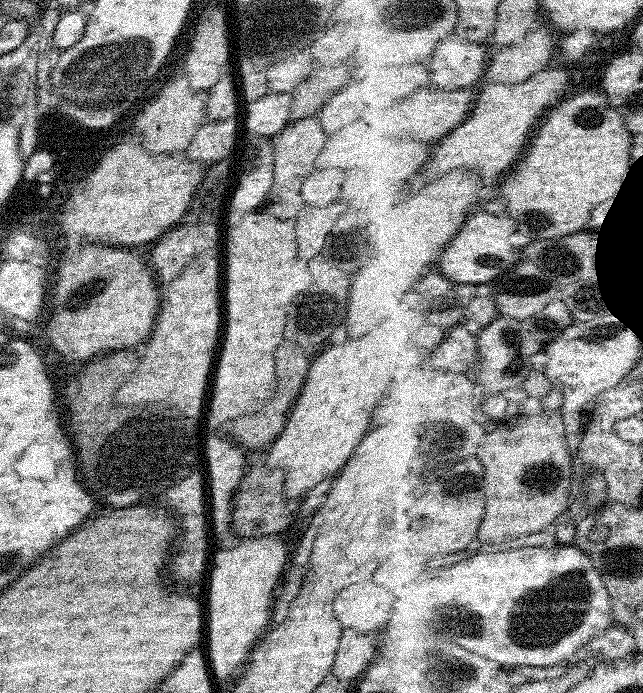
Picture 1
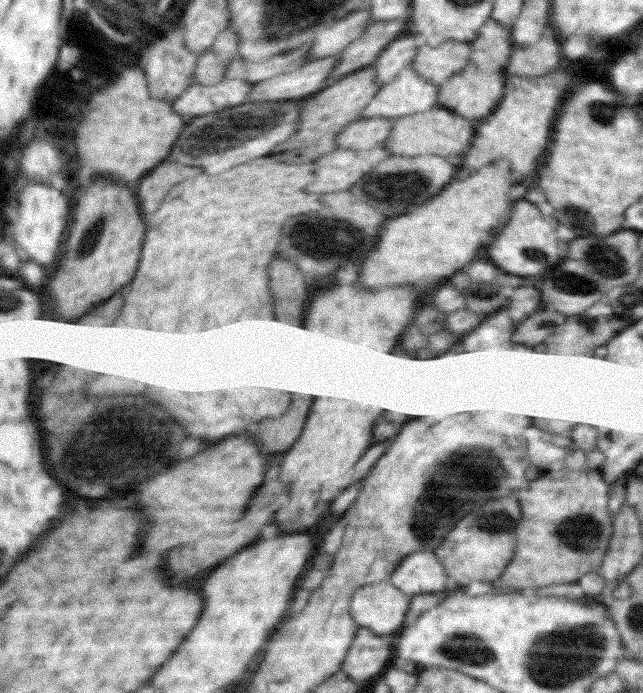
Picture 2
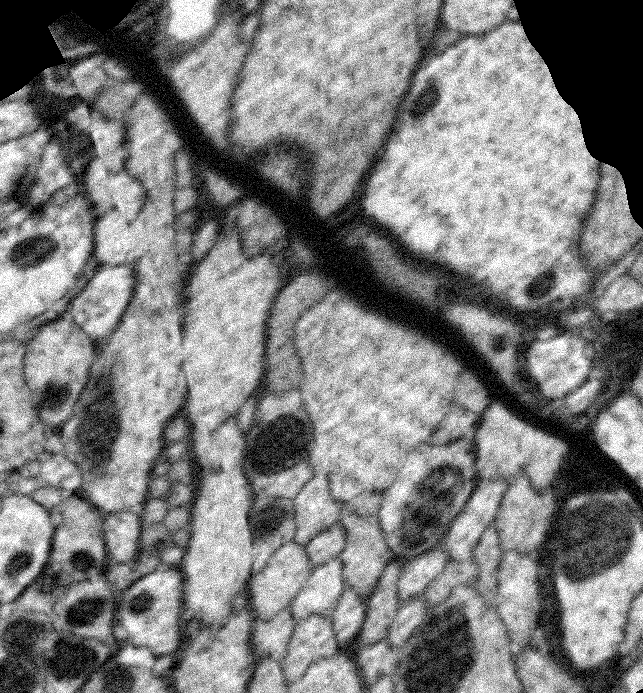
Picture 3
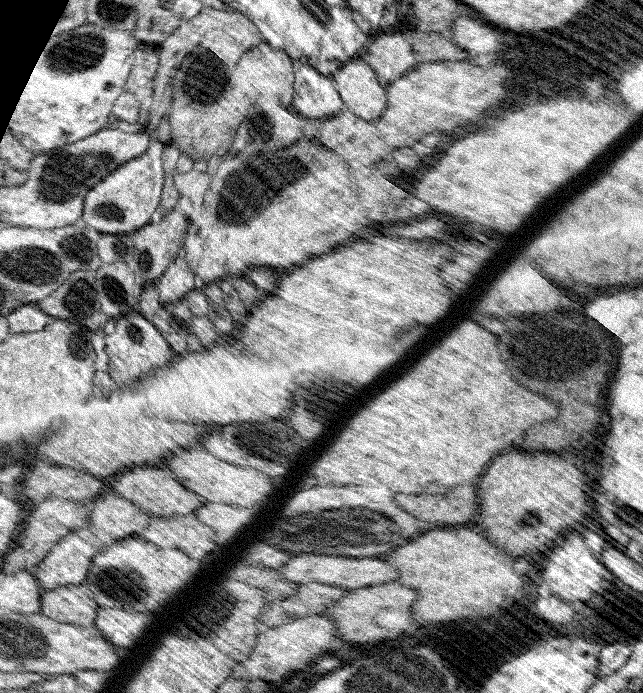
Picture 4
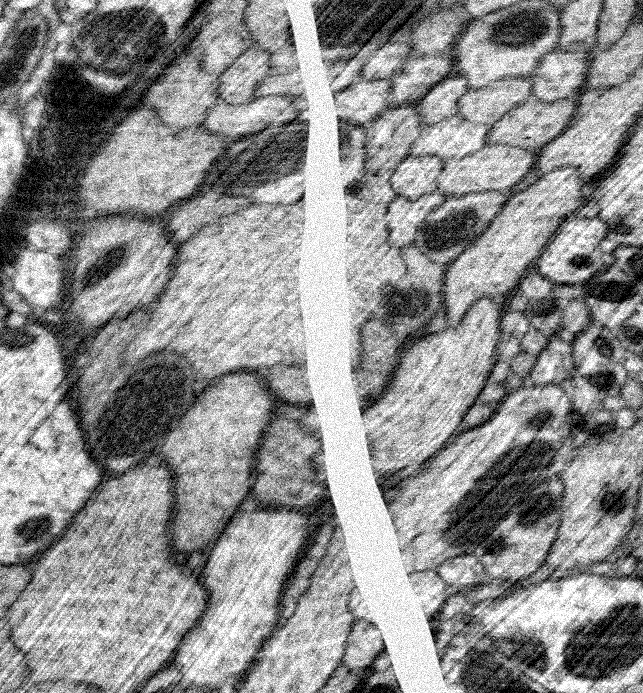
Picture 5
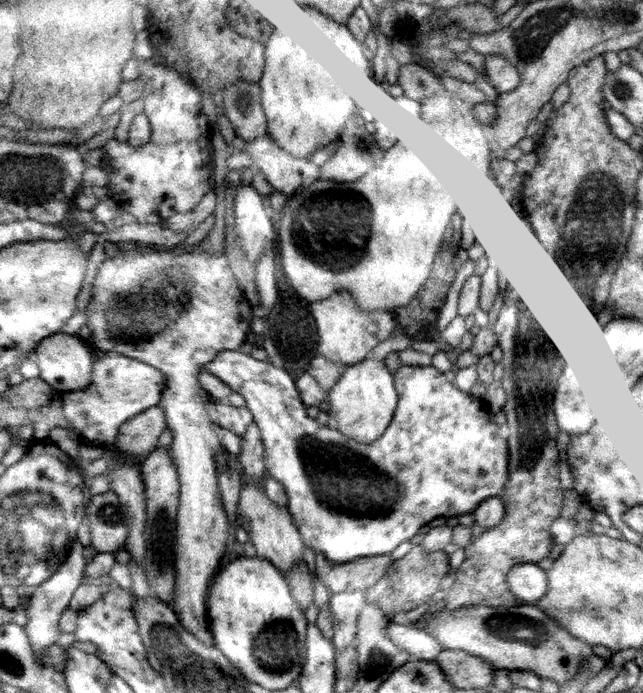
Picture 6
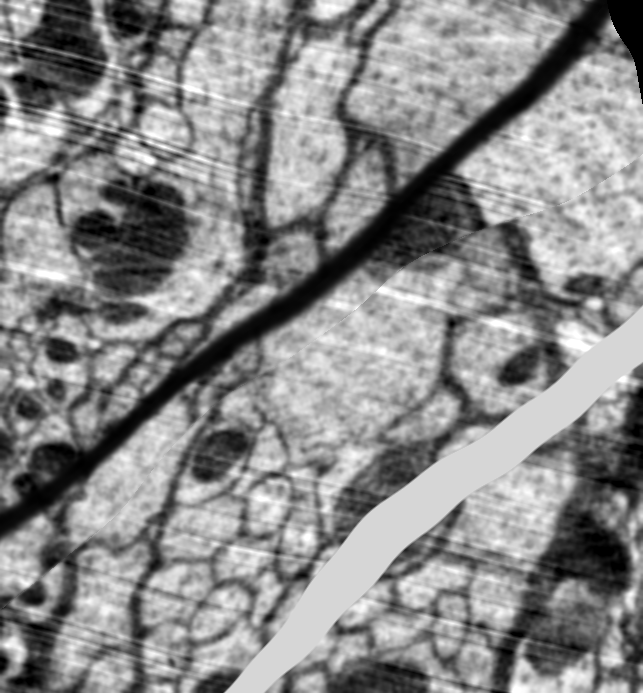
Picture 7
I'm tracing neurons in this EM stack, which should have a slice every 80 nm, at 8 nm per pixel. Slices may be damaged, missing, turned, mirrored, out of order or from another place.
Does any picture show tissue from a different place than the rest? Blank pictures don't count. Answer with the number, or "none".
6

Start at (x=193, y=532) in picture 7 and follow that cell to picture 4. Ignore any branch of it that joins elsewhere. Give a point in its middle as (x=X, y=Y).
(x=208, y=477)

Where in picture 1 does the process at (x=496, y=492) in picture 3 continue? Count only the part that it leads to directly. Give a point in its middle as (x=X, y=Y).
(x=220, y=138)

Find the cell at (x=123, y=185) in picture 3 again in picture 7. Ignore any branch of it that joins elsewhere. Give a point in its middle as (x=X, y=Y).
(x=164, y=129)

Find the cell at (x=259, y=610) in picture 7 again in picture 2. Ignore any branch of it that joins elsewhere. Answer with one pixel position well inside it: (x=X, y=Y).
(x=402, y=53)

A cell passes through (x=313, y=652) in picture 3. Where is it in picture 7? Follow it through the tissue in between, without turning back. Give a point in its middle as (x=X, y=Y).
(x=227, y=603)

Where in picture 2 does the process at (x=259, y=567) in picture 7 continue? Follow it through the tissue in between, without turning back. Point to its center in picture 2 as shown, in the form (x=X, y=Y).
(x=408, y=93)

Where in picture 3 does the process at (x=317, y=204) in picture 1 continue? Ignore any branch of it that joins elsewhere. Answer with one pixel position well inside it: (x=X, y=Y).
(x=326, y=545)

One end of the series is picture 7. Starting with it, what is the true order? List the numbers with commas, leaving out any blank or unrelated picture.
7, 5, 1, 2, 4, 3

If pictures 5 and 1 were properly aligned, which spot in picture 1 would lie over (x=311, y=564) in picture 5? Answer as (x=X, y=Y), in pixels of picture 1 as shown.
(x=300, y=572)

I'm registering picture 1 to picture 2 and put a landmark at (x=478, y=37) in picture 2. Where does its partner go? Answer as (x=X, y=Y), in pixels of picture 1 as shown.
(x=428, y=63)

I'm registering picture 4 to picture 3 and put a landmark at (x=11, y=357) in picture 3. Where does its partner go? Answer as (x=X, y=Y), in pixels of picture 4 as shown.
(x=247, y=36)

